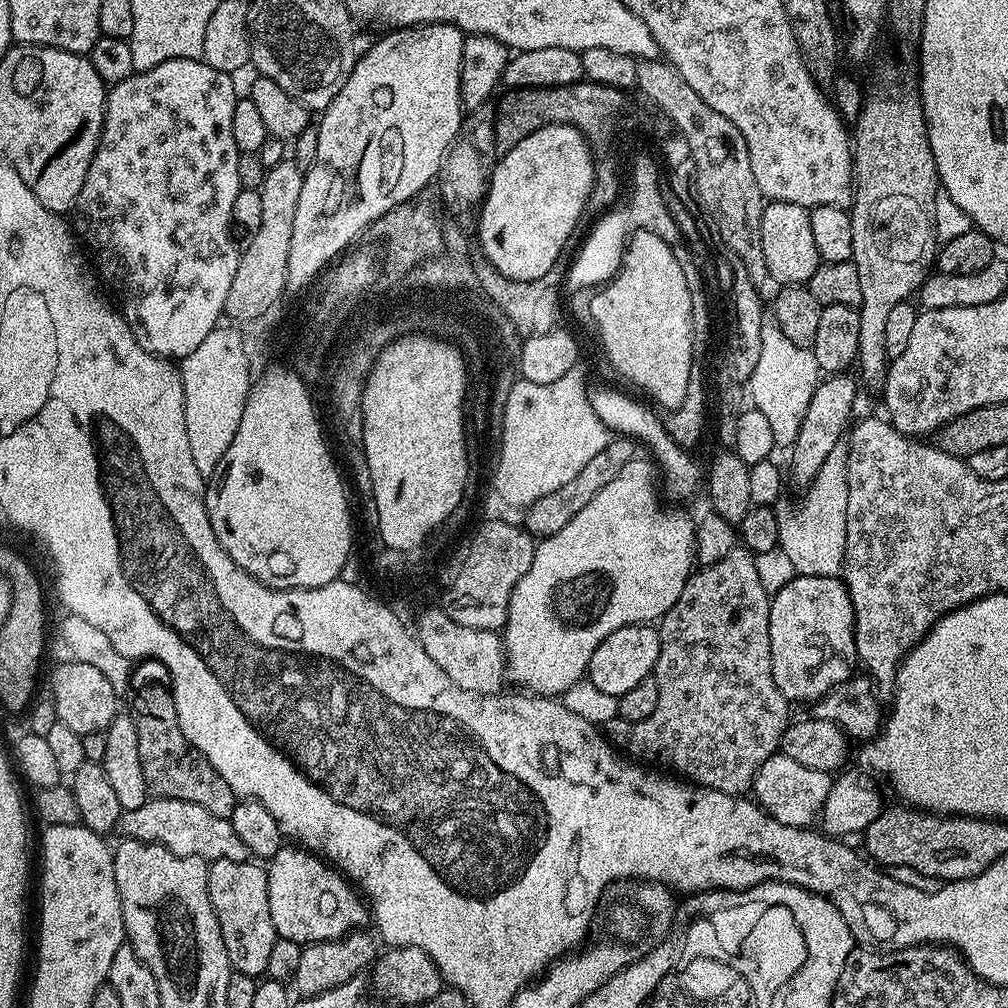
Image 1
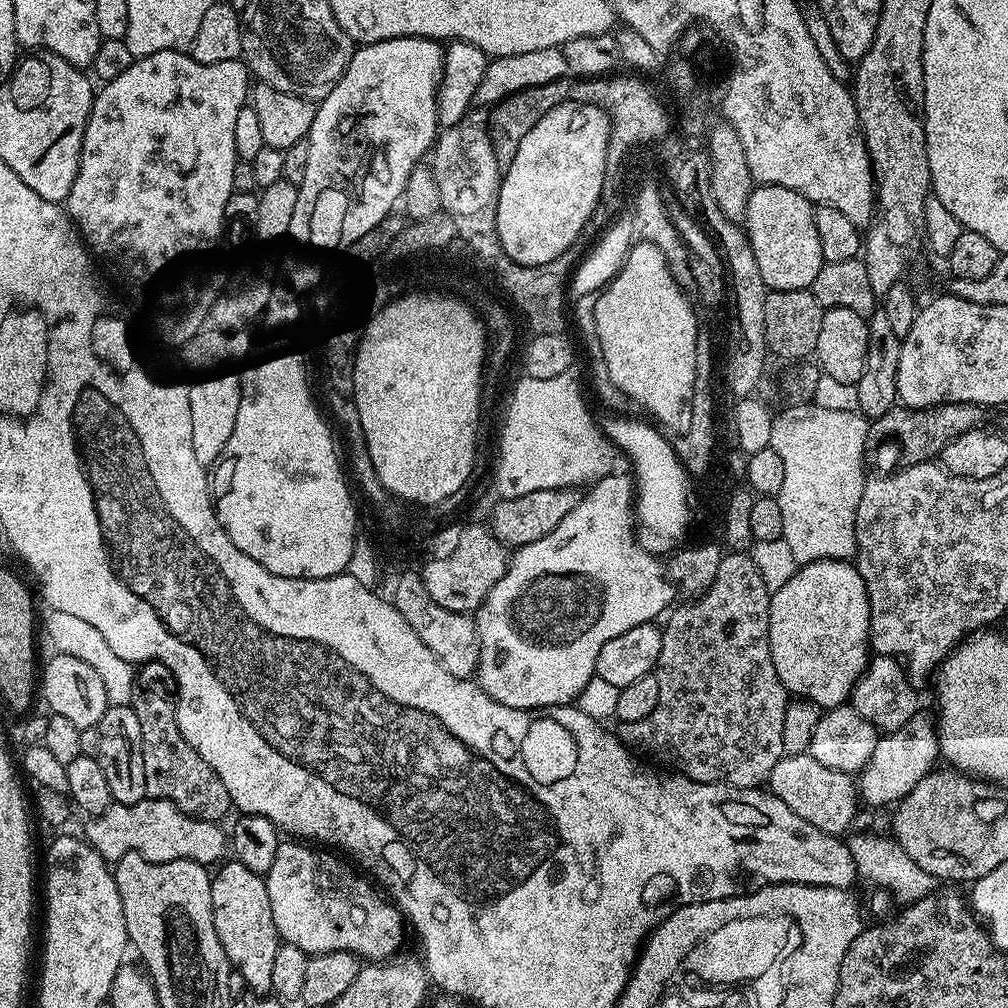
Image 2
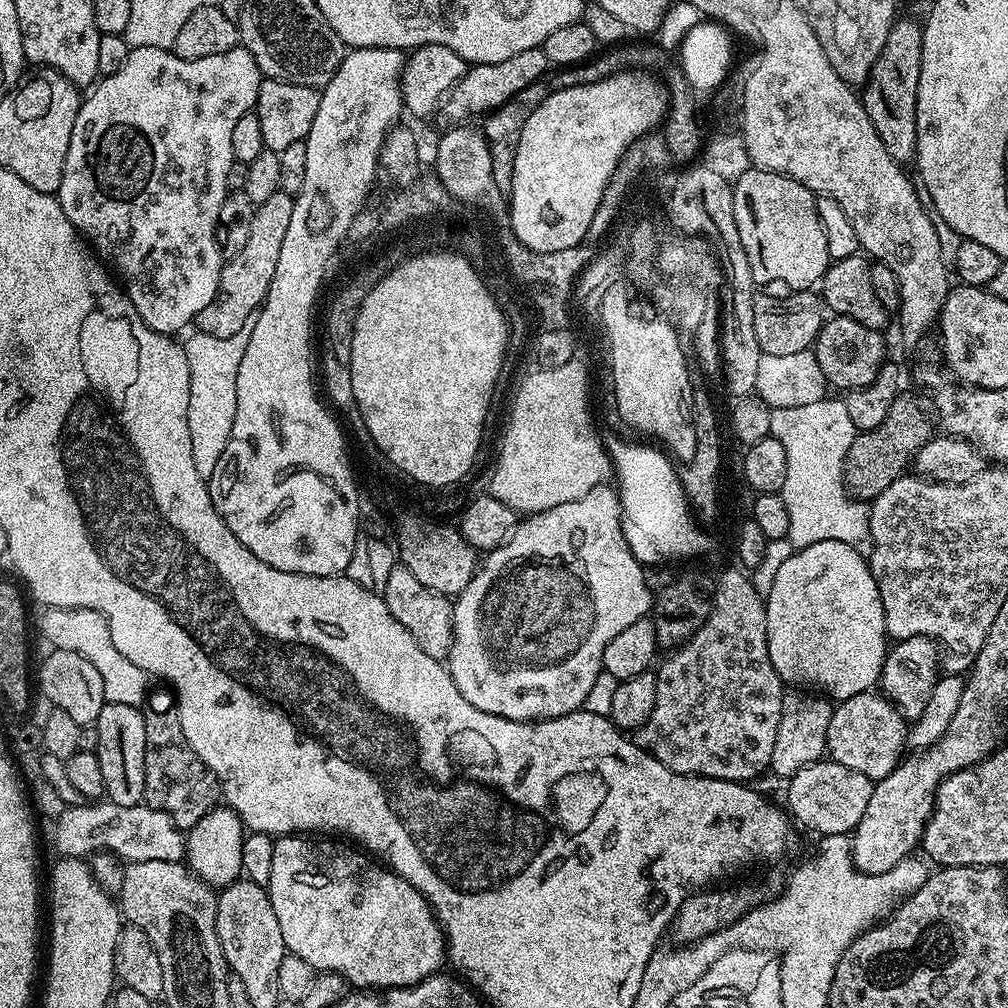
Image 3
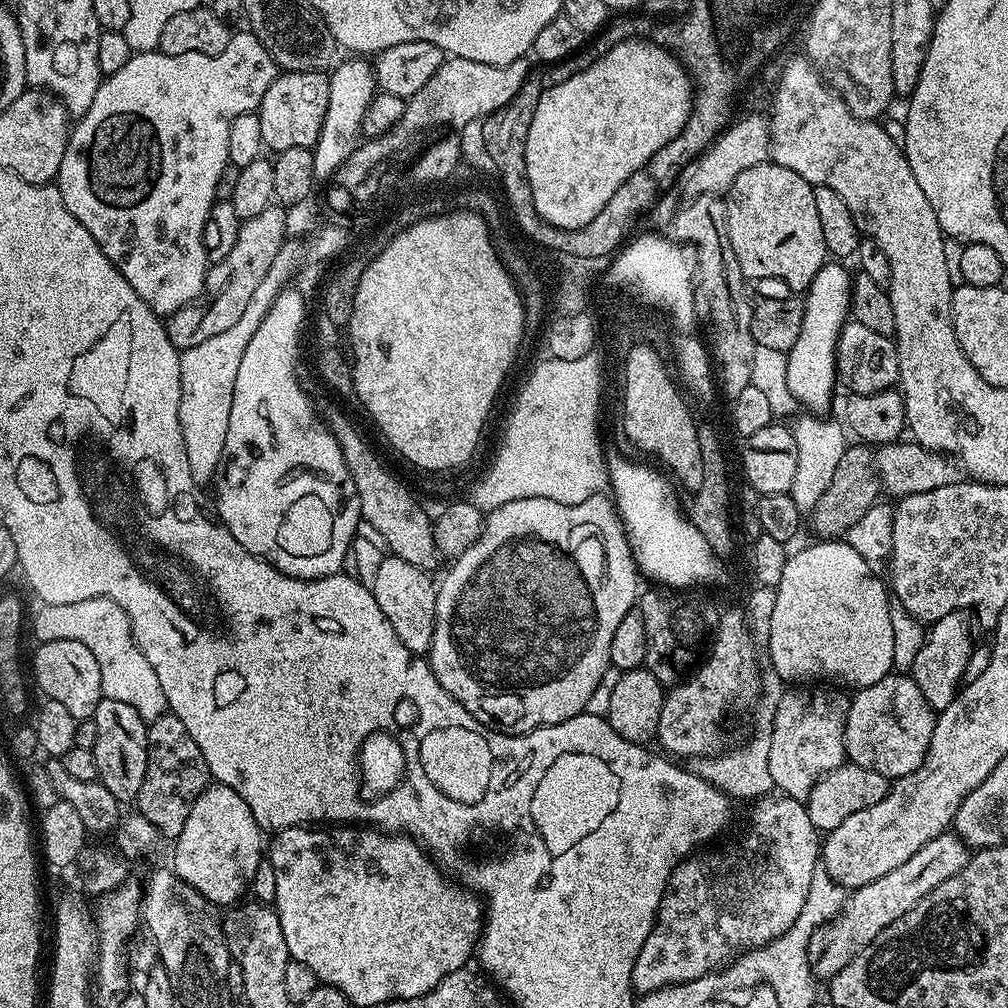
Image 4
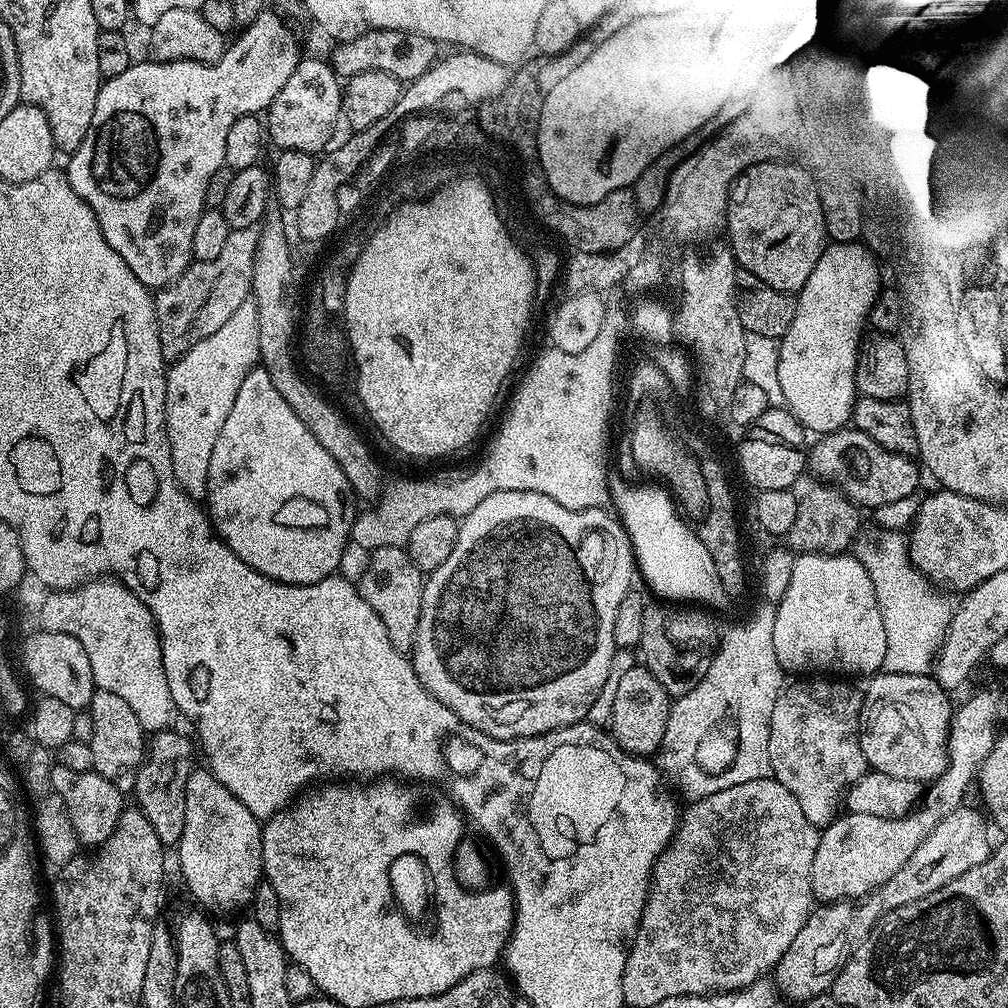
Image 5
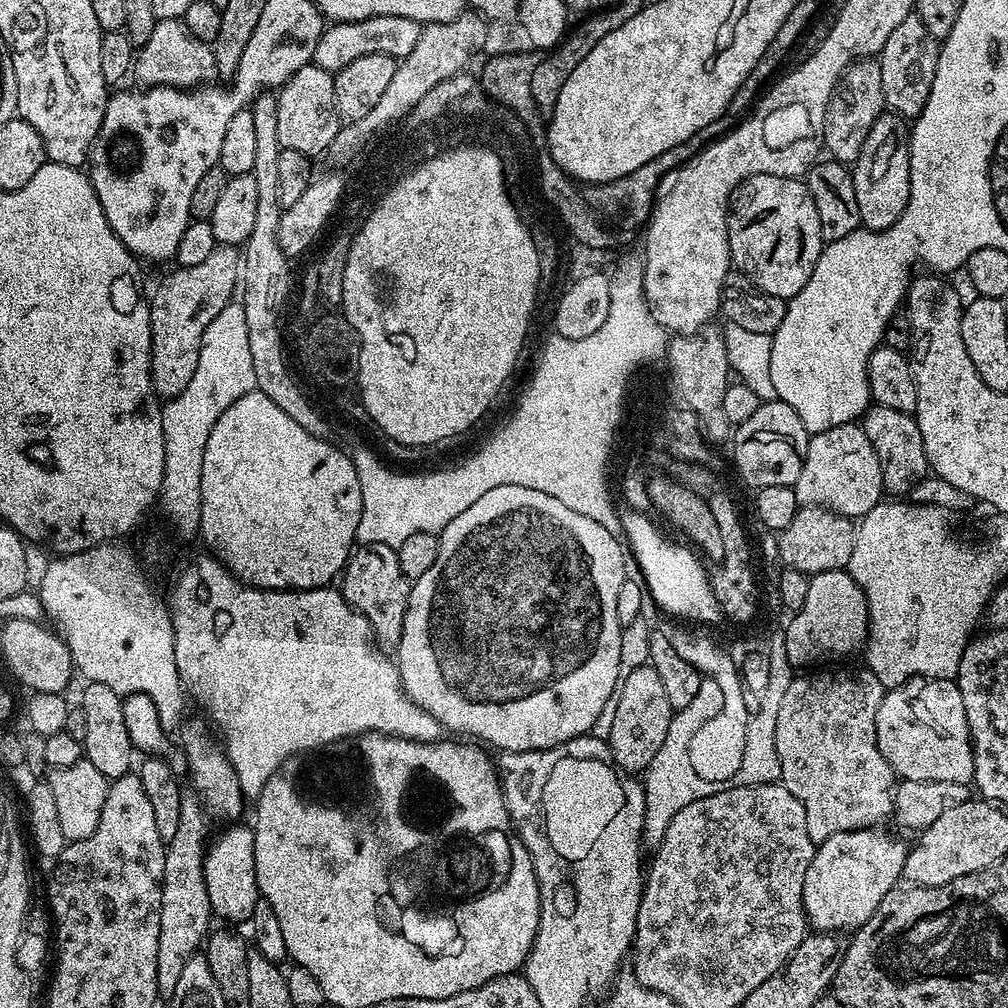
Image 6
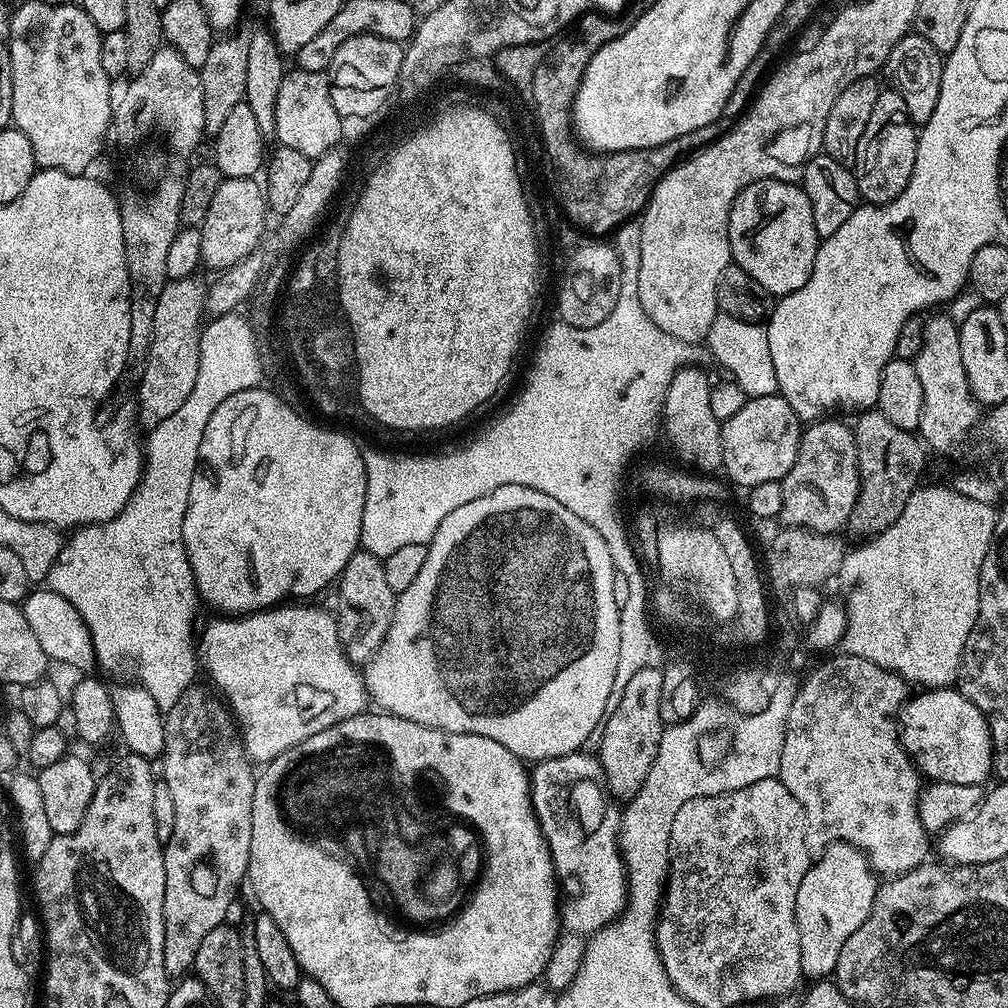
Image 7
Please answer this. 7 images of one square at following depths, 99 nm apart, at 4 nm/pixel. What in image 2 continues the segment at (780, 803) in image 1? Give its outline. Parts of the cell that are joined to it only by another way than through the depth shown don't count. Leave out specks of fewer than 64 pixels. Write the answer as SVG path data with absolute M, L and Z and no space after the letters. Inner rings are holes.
M785 754L778 766L774 766L766 784L775 796L790 806L790 810L794 810L794 814L798 814L798 818L806 818L810 826L818 826L818 830L832 836L847 833L856 816L857 781L849 773L830 770L830 766L822 766L822 762L814 762L810 755Z

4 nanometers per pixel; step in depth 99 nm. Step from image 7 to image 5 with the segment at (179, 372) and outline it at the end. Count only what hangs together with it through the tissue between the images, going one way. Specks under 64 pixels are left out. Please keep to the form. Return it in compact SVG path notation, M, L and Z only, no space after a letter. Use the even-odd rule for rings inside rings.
M255 227L233 228L218 258L189 264L187 272L155 293L158 338L162 342L165 361L177 360L190 350L190 346L198 346L202 338L220 329L230 319L230 314L251 297L254 254L258 250L259 237Z

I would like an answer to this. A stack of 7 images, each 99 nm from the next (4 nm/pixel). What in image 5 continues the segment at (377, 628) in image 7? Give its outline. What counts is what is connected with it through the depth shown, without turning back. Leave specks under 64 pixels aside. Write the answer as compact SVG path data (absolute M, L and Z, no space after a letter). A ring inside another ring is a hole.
M400 546L377 548L369 556L372 557L358 579L362 598L366 598L366 602L370 602L370 610L382 618L382 626L386 626L386 634L390 634L394 650L411 653L414 638L418 634L418 618L422 614L425 573L421 572L407 551Z

